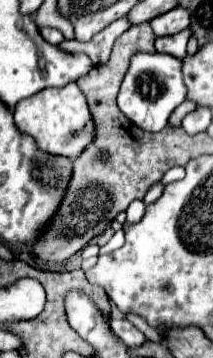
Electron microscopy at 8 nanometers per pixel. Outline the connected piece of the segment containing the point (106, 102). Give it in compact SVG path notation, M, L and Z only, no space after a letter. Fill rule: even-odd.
M150 23L132 25L122 33L112 49L108 63L96 65L88 77L80 77L76 85L82 89L92 117L98 127L96 141L74 159L74 173L68 193L62 201L60 213L54 217L52 225L42 235L40 243L30 247L30 251L42 259L64 261L82 247L86 247L96 235L100 235L110 221L134 199L142 199L148 187L164 177L164 173L174 165L186 165L192 159L192 137L184 133L182 127L166 125L160 133L148 133L132 125L116 105L116 93L128 71L130 59L136 53L154 53L154 31Z

